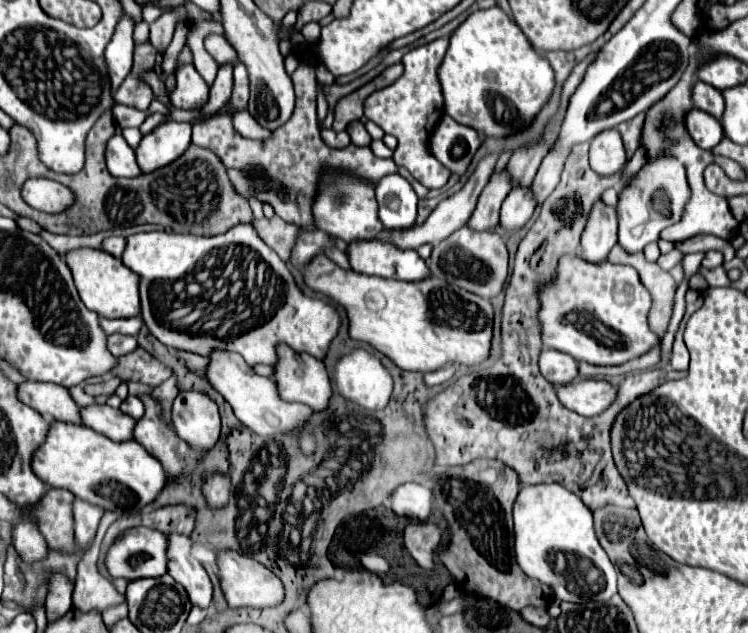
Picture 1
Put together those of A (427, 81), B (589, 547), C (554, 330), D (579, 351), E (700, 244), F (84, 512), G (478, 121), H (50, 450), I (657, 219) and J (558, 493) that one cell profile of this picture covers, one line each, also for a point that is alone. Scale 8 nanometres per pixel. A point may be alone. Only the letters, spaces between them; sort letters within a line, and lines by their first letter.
A
B J
C D
E
F
G
H
I

